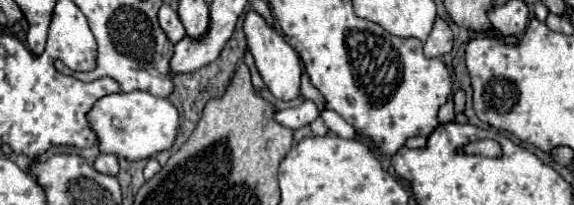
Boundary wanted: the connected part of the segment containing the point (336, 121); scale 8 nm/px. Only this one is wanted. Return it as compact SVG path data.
M324 109L324 111L320 113L320 117L322 117L322 121L326 123L326 127L332 129L338 137L342 137L342 139L354 139L354 137L356 137L354 127L348 125L336 111L332 111L332 109Z

